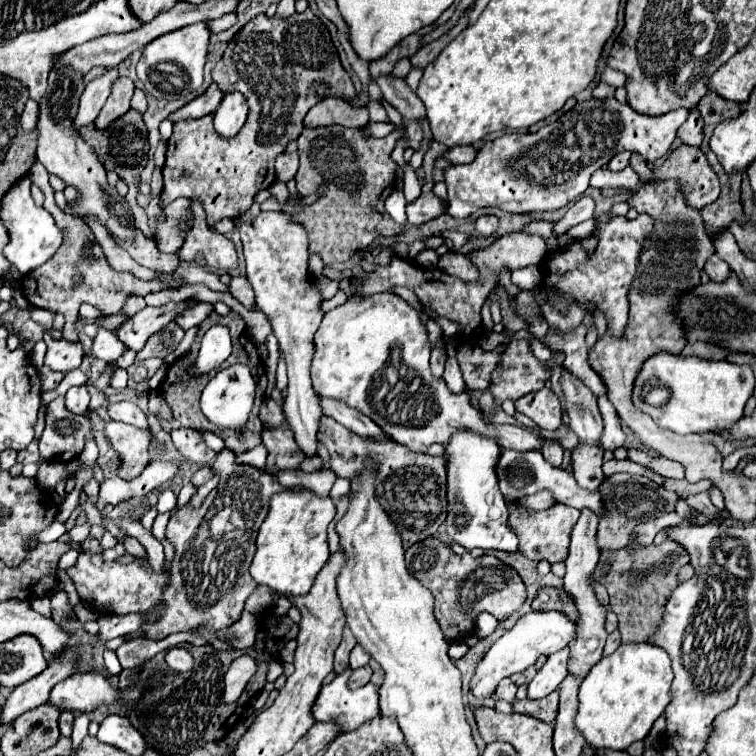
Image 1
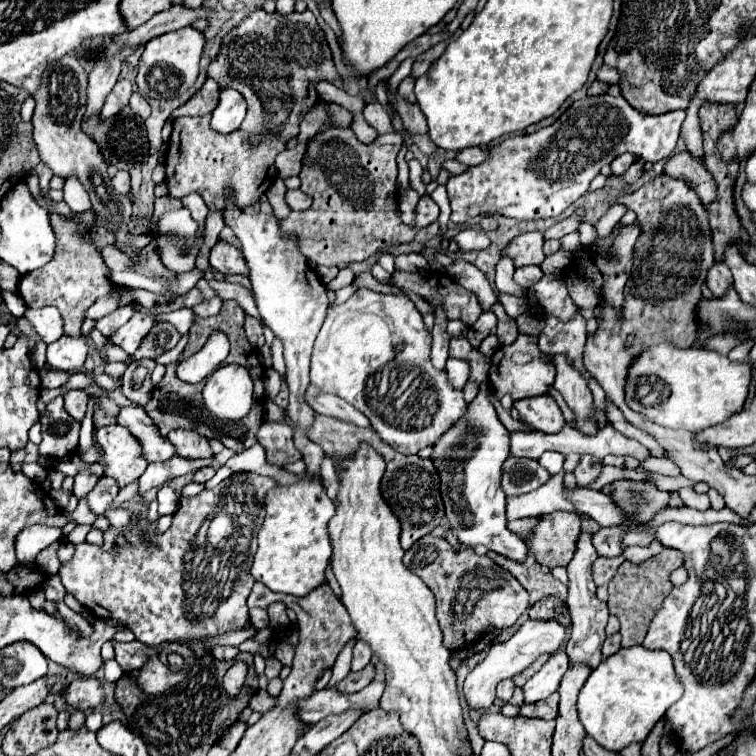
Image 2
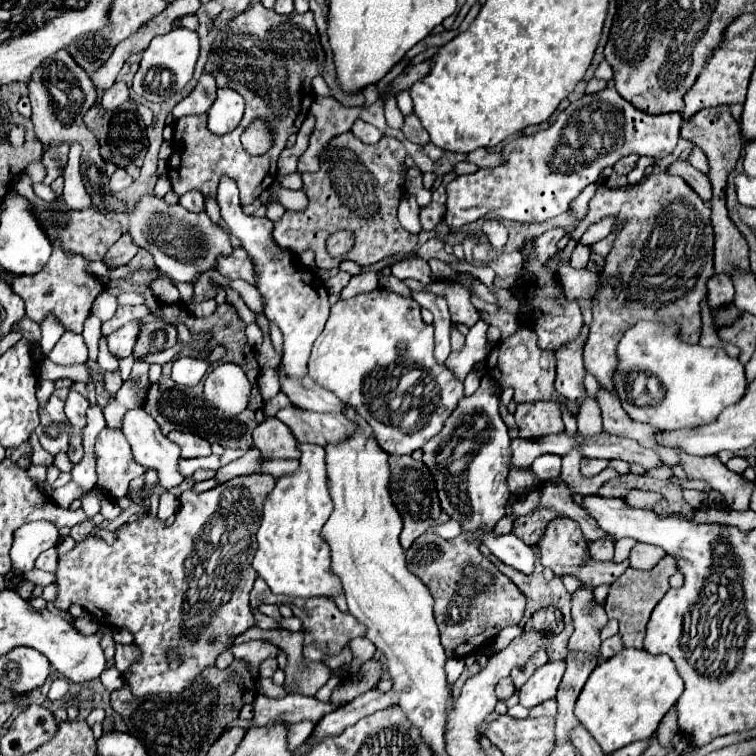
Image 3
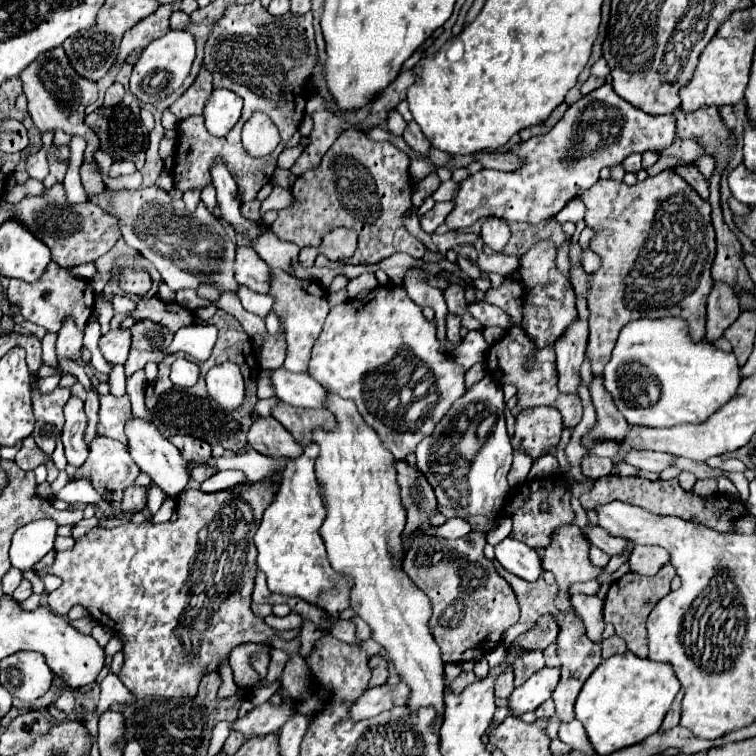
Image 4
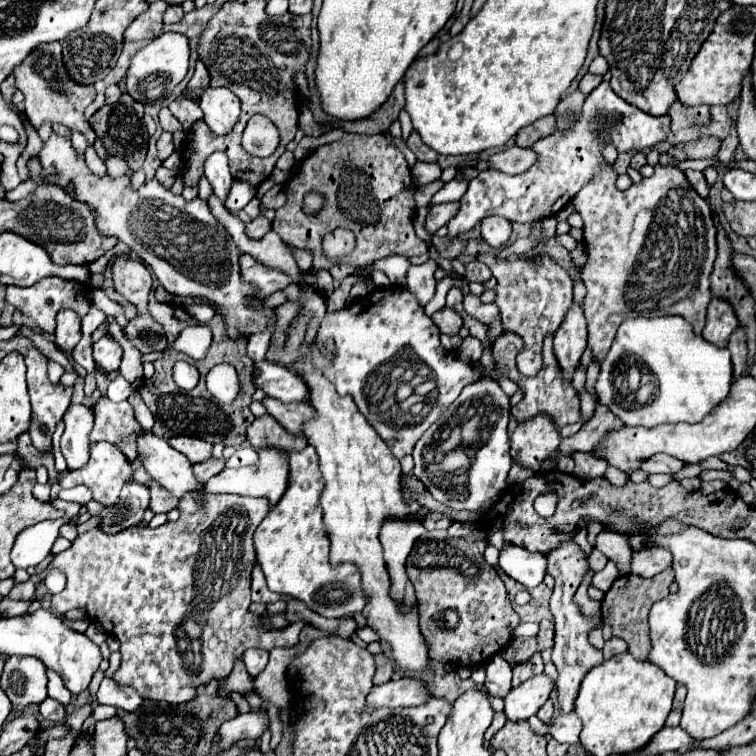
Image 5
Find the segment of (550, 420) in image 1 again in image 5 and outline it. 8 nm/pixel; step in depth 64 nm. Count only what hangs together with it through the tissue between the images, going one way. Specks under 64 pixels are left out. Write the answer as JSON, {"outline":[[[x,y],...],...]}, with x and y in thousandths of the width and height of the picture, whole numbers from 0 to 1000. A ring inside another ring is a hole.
{"outline":[[[709,550],[704,561],[683,566],[675,577],[675,603],[683,614],[712,624],[714,614],[738,593],[741,577],[725,550]]]}

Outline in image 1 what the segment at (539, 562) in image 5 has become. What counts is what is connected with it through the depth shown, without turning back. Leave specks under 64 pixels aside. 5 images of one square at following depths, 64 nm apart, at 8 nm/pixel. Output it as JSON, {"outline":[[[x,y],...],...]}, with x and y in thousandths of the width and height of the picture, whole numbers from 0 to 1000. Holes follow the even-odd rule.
{"outline":[[[606,569],[587,590],[590,606],[590,659],[593,709],[611,720],[616,728],[624,725],[653,725],[667,730],[685,730],[685,709],[672,698],[672,669],[659,648],[656,614],[664,601],[664,590],[651,579],[619,569]]]}

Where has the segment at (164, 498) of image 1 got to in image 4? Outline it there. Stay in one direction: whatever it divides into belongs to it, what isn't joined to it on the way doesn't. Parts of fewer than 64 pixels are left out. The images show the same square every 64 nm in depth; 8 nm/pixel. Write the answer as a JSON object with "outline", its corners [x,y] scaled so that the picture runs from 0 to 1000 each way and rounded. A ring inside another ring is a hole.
{"outline":[[[222,659],[225,664],[220,664],[214,672],[212,672],[212,677],[206,680],[206,683],[201,683],[201,690],[204,693],[212,693],[212,690],[220,690],[220,688],[225,688],[225,683],[228,683],[228,677],[230,677],[230,672],[233,672],[233,664],[230,664],[230,659]]]}

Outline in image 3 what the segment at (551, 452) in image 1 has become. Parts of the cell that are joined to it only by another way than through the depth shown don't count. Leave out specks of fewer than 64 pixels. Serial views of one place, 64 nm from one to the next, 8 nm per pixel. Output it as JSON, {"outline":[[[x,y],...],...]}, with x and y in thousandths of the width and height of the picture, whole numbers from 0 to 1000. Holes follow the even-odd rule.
{"outline":[[[720,601],[720,603],[712,603],[709,611],[704,614],[704,624],[712,630],[712,635],[733,635],[741,630],[741,611],[743,606],[735,603],[735,601]]]}

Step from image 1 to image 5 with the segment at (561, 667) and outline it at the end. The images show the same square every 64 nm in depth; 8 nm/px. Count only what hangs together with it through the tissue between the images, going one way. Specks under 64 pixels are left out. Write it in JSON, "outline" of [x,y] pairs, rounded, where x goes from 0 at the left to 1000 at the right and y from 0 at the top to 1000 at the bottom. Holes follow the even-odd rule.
{"outline":[[[722,892],[704,894],[685,910],[677,910],[667,923],[667,944],[669,952],[698,952],[706,947],[714,934],[725,926],[728,913],[733,910],[733,899]]]}

